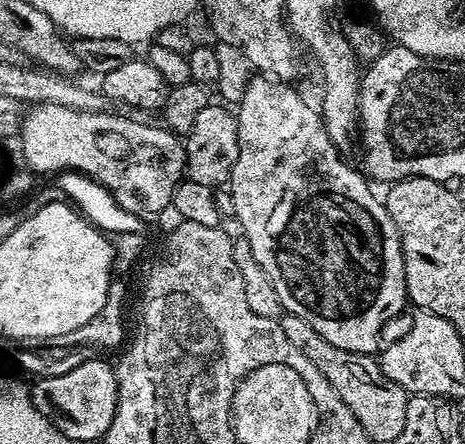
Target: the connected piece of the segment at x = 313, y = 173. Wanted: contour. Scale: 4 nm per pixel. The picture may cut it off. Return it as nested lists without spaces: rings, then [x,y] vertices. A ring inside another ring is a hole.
[[[254,76],[247,84],[247,92],[243,92],[243,100],[236,107],[237,127],[239,128],[239,156],[235,156],[235,168],[227,183],[227,191],[234,201],[232,217],[241,225],[240,233],[251,244],[251,252],[255,260],[271,276],[271,284],[275,284],[275,292],[279,292],[279,300],[284,313],[303,316],[323,340],[335,344],[335,348],[347,348],[347,352],[359,352],[370,356],[378,353],[381,342],[381,329],[407,306],[405,293],[405,261],[401,251],[401,233],[395,228],[395,220],[391,220],[389,210],[380,197],[373,195],[370,179],[356,165],[348,166],[344,162],[342,151],[327,136],[325,120],[321,117],[316,105],[308,106],[305,98],[297,90],[289,87],[290,83],[272,76]]]

